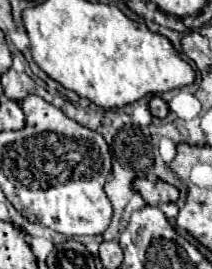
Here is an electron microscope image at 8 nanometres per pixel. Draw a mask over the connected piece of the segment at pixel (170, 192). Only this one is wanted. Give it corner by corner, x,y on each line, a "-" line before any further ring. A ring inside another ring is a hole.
137,178
133,182
135,190
143,196
143,200
151,206
163,204
163,202
177,202
179,190
163,180
147,180
147,178

